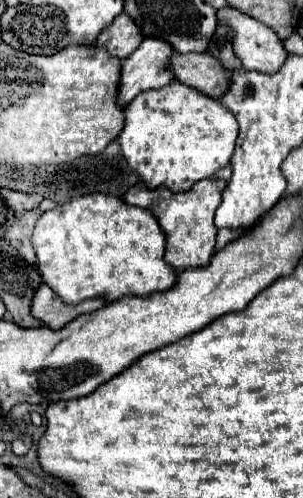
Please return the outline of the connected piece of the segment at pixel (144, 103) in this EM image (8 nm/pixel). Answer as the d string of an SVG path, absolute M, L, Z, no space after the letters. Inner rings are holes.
M173 80L169 86L163 86L159 90L141 92L133 102L129 102L129 106L125 106L125 126L119 134L119 144L127 164L135 170L135 174L147 188L155 190L159 186L165 186L171 192L185 192L195 182L211 178L217 170L229 164L237 134L239 124L235 116L225 110L219 100L203 96L195 88Z

